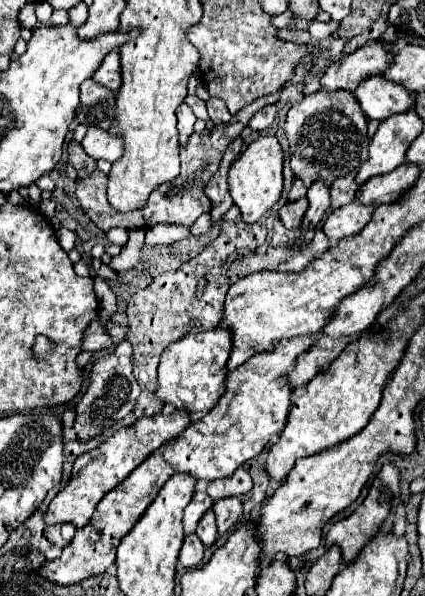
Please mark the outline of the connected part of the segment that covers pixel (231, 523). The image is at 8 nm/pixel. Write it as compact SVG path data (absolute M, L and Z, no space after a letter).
M227 497L227 499L215 501L213 511L217 517L219 535L229 533L243 519L243 505L241 505L241 499L237 499L237 497Z

